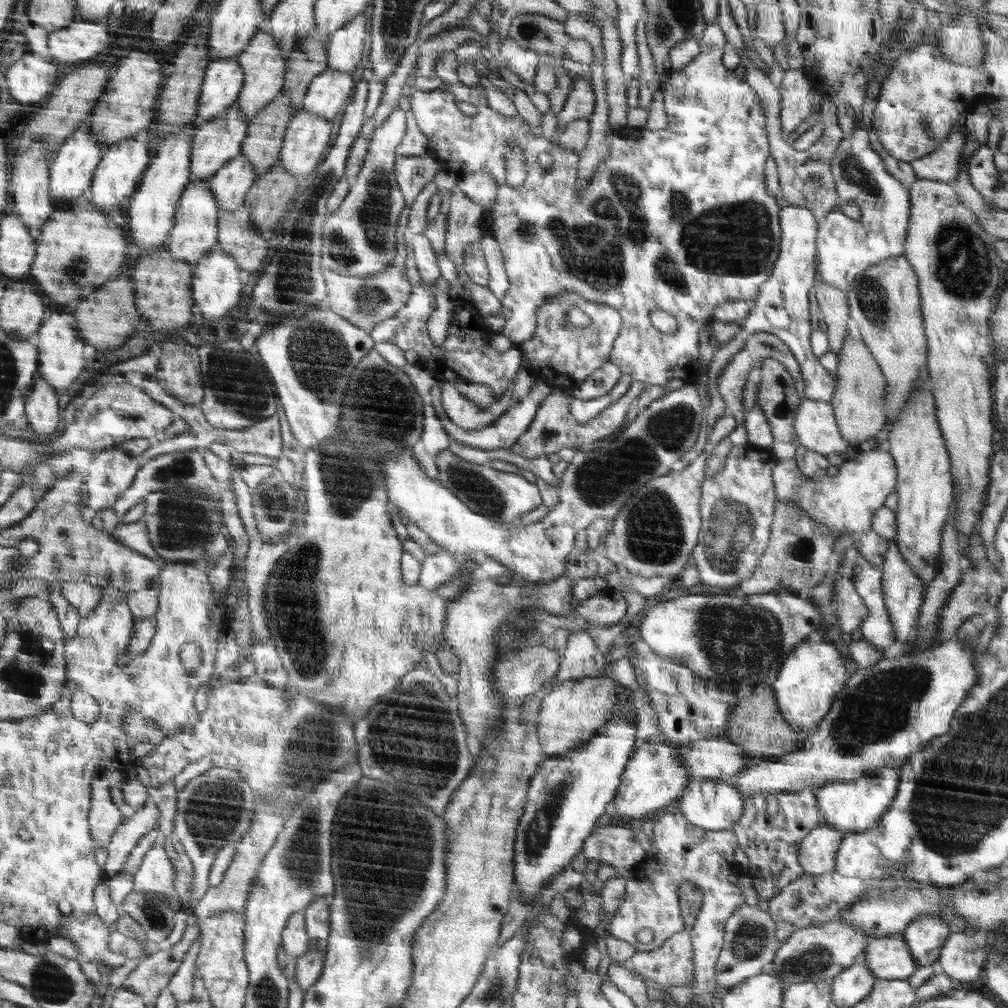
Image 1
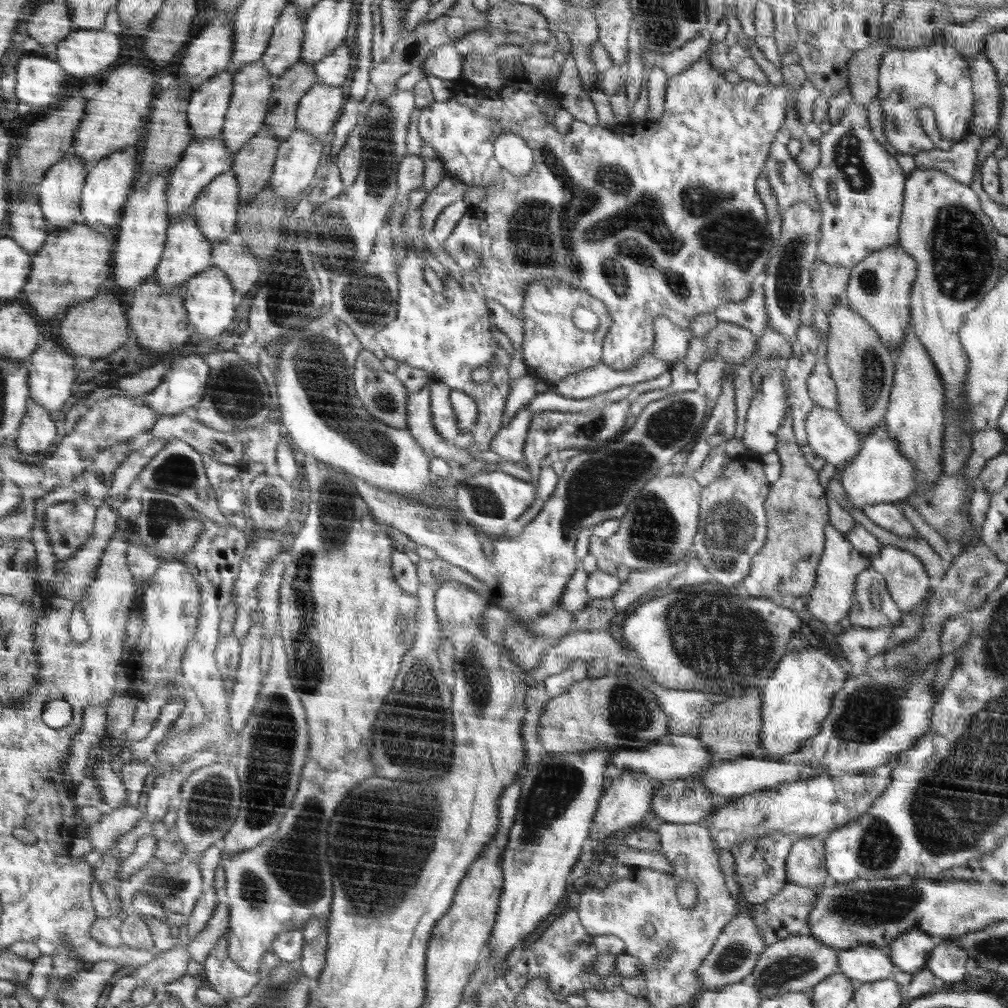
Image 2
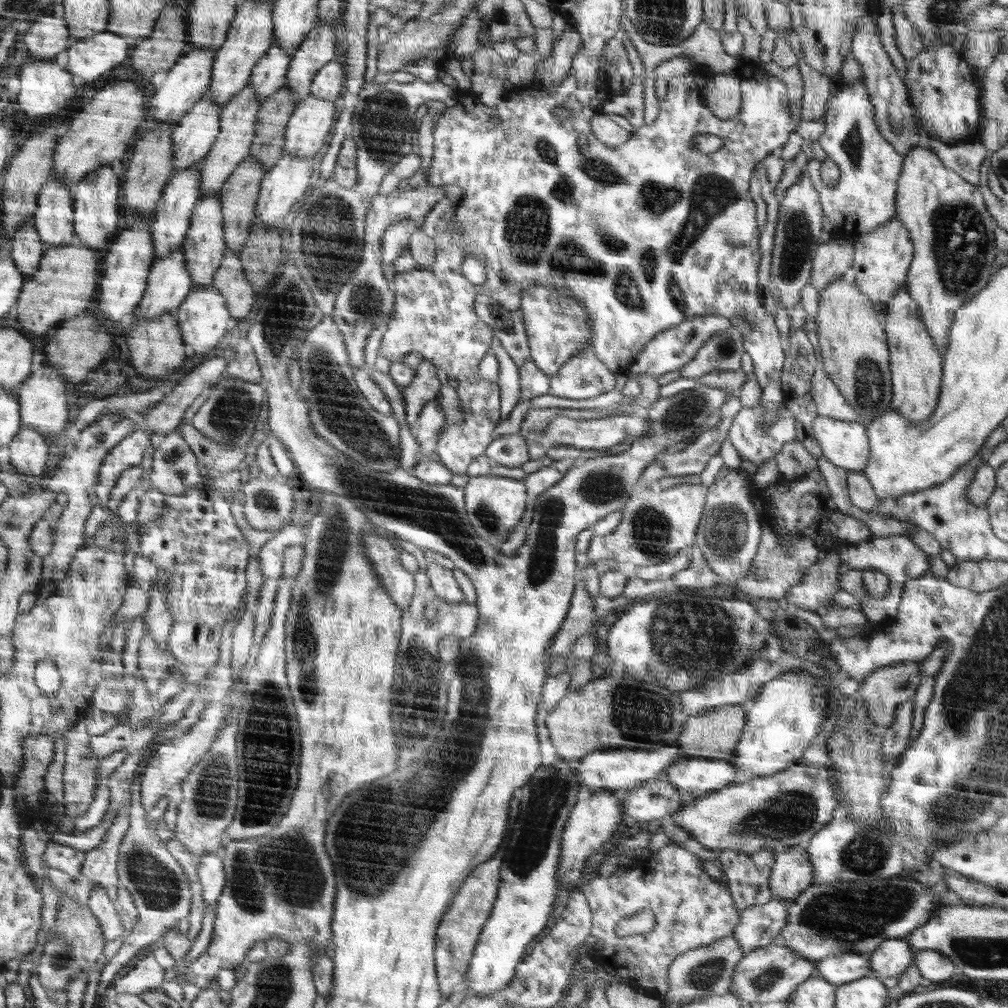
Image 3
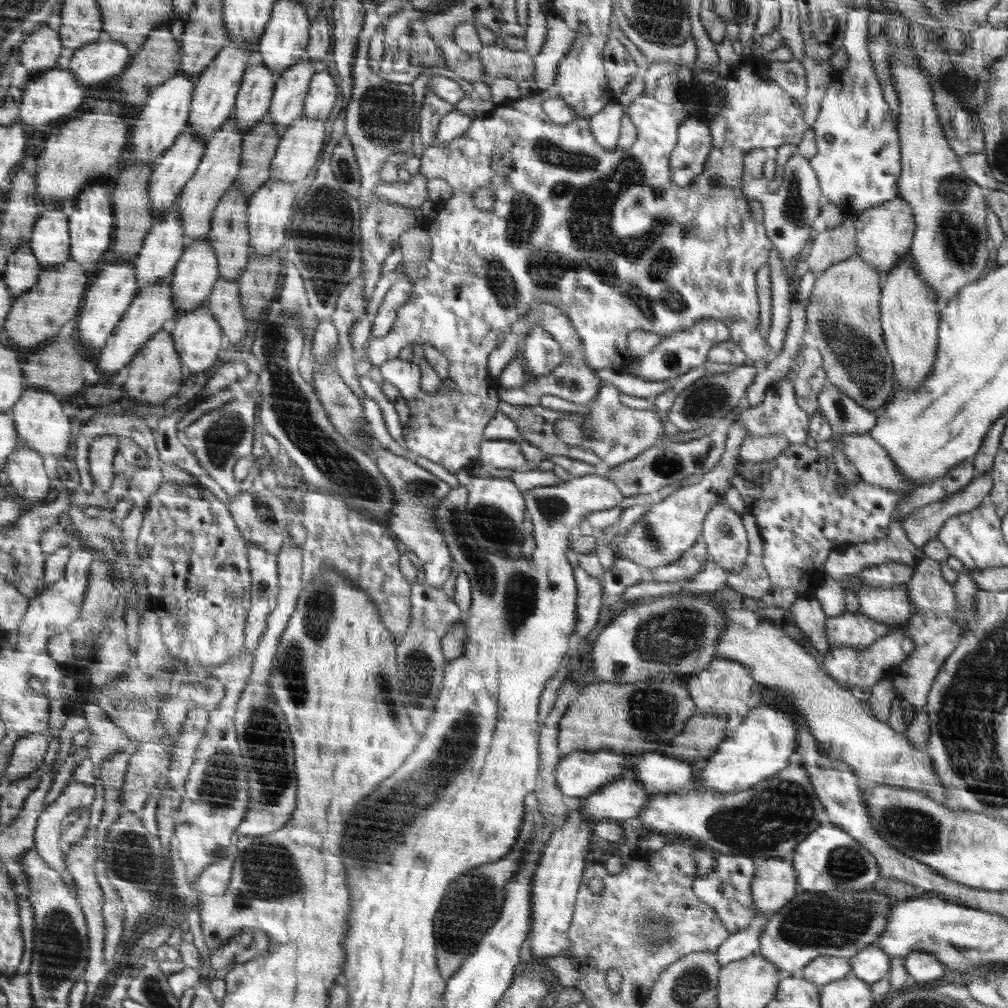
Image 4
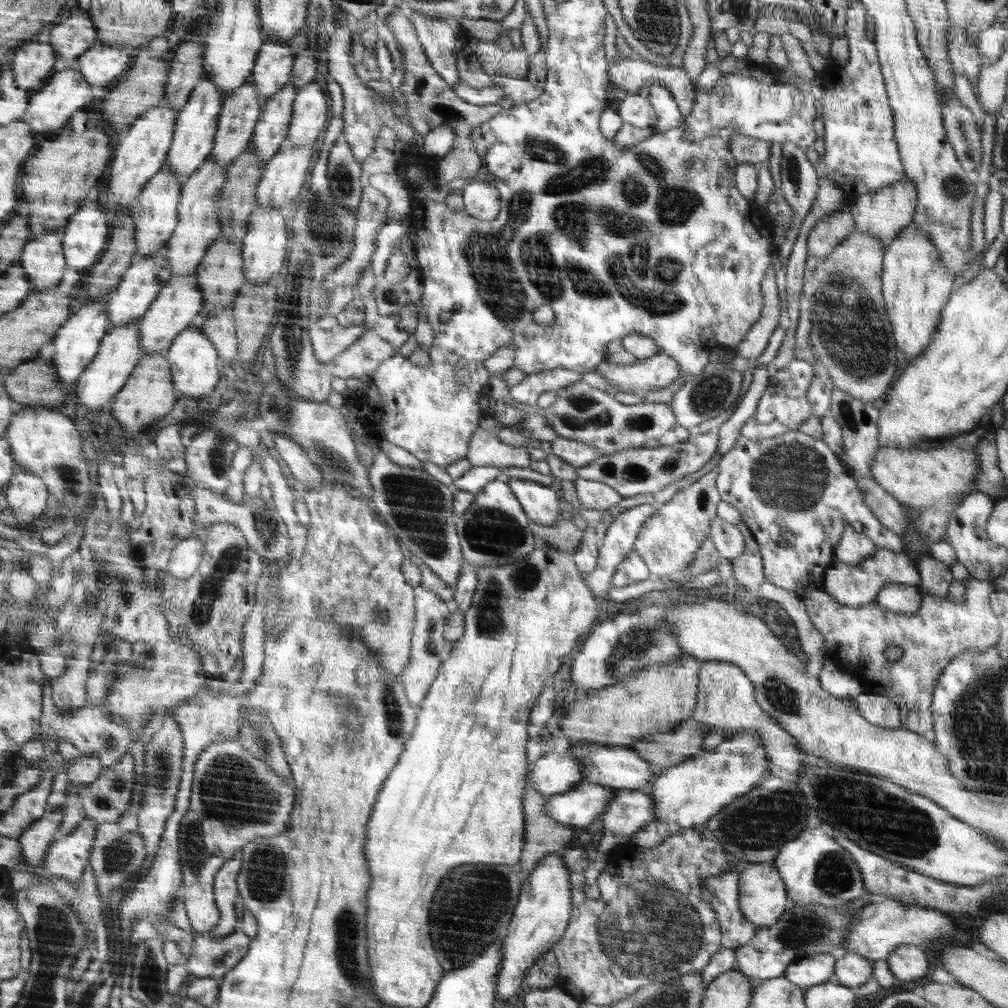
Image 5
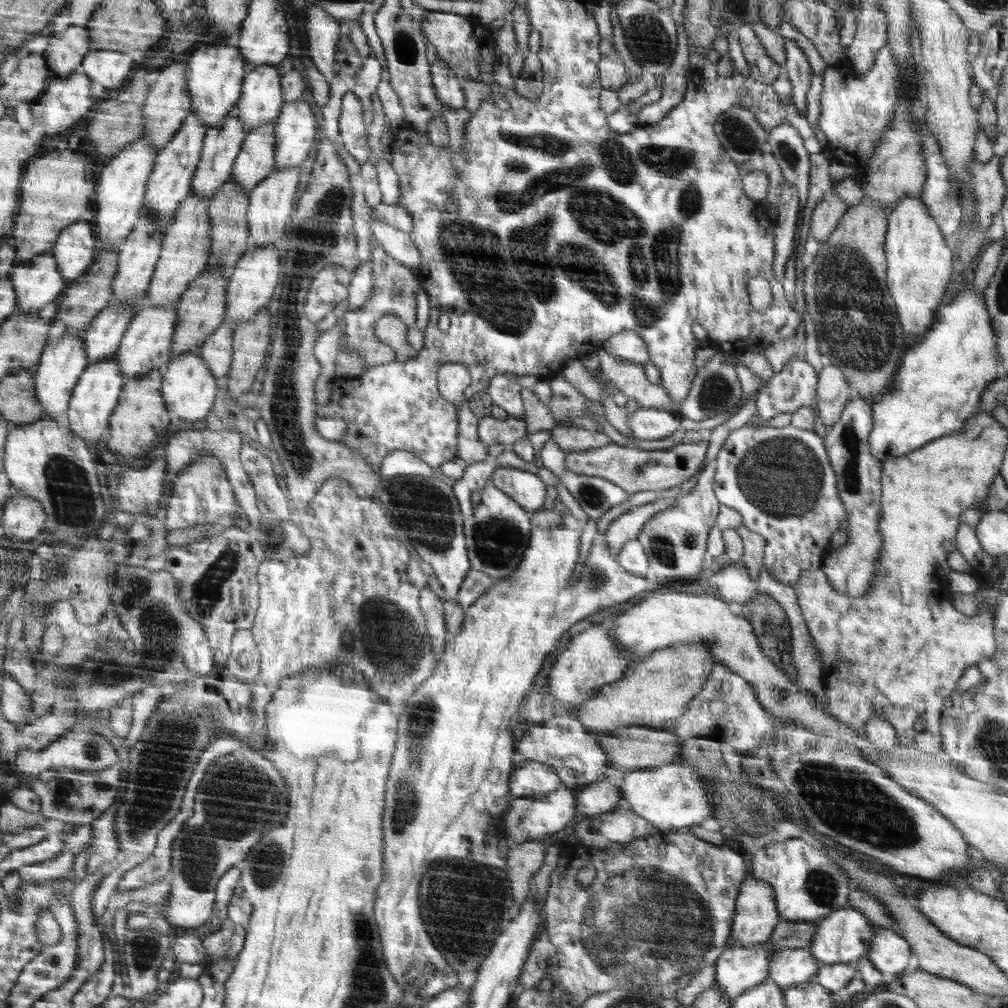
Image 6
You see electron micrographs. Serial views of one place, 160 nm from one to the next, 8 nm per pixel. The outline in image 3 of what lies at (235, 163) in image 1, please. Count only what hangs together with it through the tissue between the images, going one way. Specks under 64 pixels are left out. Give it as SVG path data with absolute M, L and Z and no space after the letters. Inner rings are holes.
M219 193L209 194L199 199L196 203L194 214L191 216L190 230L182 244L182 250L186 253L187 271L191 273L194 286L208 286L213 284L214 273L218 270L223 260L224 251L227 248L223 231L223 209Z

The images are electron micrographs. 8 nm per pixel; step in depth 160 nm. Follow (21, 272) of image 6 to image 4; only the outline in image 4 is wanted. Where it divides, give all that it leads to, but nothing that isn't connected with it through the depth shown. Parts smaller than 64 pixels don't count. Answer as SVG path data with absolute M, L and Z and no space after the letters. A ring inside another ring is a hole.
M42 209L39 220L32 248L40 258L40 264L44 268L54 268L68 262L72 248L70 210Z

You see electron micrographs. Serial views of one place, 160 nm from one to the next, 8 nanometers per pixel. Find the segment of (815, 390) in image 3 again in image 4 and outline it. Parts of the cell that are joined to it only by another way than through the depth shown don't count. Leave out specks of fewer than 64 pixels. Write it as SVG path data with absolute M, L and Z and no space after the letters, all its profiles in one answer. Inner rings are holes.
M829 382L822 385L817 402L820 416L828 420L836 435L869 433L876 425L877 414L862 408Z

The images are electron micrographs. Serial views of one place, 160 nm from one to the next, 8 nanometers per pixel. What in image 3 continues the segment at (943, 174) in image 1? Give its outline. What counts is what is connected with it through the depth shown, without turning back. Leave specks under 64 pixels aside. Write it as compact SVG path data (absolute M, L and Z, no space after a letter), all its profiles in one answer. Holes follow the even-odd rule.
M933 138L928 140L928 148L932 149L948 168L954 169L964 180L972 184L979 183L982 166L987 163L988 150L980 142L963 140L956 145L942 143Z

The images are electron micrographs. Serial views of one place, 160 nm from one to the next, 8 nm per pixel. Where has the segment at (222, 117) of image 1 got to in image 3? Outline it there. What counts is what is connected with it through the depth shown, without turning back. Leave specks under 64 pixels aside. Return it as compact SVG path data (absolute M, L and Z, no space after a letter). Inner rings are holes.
M196 163L185 170L175 170L172 179L164 187L163 196L158 202L153 230L156 245L156 260L176 252L187 238L191 226L191 216L199 202L202 188L202 164Z

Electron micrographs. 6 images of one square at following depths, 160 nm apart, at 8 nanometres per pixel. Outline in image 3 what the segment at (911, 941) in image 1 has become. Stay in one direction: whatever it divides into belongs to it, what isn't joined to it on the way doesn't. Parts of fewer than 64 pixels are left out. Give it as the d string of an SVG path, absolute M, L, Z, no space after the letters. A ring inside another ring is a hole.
M904 938L888 939L869 954L870 970L878 976L899 977L908 966L914 965L916 953L916 949L912 948L911 944L908 944Z

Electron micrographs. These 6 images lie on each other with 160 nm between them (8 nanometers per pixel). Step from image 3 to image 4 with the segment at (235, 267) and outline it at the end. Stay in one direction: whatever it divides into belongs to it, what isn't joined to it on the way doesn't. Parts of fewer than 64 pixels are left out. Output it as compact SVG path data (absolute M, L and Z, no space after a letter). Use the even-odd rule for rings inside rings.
M219 278L206 300L206 305L219 321L220 328L223 328L227 345L238 344L249 327L241 307L237 280Z

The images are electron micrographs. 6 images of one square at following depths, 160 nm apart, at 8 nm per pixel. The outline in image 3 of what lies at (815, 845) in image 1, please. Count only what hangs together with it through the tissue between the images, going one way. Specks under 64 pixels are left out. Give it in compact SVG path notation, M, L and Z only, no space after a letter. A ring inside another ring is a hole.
M790 847L782 854L776 854L769 877L768 887L774 897L790 902L797 900L813 885L815 878L809 850Z

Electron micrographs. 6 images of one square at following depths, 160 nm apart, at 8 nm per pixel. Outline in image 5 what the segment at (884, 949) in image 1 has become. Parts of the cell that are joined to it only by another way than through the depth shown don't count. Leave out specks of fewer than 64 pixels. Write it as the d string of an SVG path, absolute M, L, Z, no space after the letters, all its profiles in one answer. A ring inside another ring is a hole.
M820 953L796 959L794 964L784 972L784 979L807 988L831 980L834 970L836 970L836 955Z

